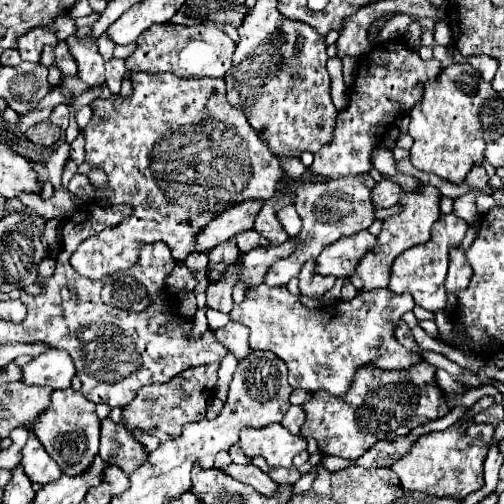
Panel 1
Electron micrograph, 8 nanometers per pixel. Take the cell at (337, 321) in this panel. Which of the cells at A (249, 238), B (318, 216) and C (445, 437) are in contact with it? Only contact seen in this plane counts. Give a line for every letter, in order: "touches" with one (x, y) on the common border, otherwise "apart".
A: apart
B: touches (273, 286)
C: apart

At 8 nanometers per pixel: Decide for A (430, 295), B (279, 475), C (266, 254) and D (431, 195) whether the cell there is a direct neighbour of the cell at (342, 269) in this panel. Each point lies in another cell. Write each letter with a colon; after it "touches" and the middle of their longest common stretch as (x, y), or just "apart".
A: apart
B: apart
C: apart
D: touches (363, 257)

